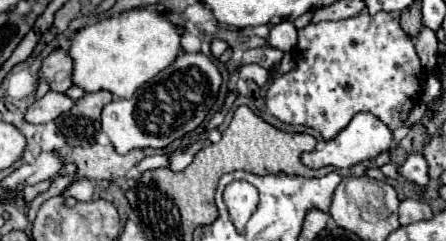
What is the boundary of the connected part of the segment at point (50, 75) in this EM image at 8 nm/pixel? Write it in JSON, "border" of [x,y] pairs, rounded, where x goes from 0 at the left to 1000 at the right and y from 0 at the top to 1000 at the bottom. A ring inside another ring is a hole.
{"border":[[[119,207],[96,249],[92,315],[110,340],[114,373],[150,382],[164,357],[164,241],[141,207]]]}

